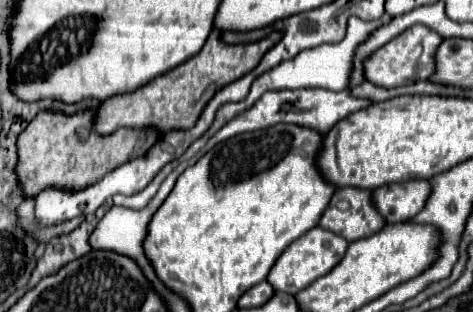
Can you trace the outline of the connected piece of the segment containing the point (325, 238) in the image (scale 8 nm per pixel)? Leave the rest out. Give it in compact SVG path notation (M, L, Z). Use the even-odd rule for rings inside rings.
M310 229L306 233L306 237L300 237L296 239L288 251L284 251L274 269L270 269L268 273L268 281L274 285L276 291L284 291L284 293L290 293L290 295L296 295L298 291L306 289L310 283L314 283L318 277L326 275L328 271L334 269L334 265L338 265L338 261L344 257L346 253L346 247L348 247L348 241L344 241L344 237L328 231L328 229Z

